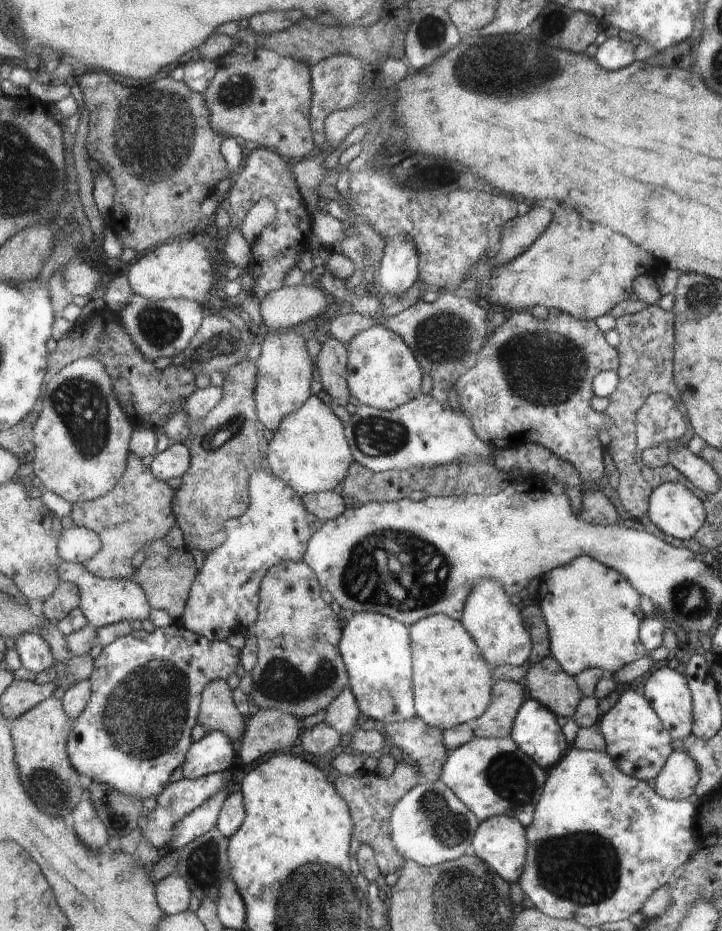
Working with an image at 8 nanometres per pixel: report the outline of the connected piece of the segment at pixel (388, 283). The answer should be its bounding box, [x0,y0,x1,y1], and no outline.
[370,234,418,294]

